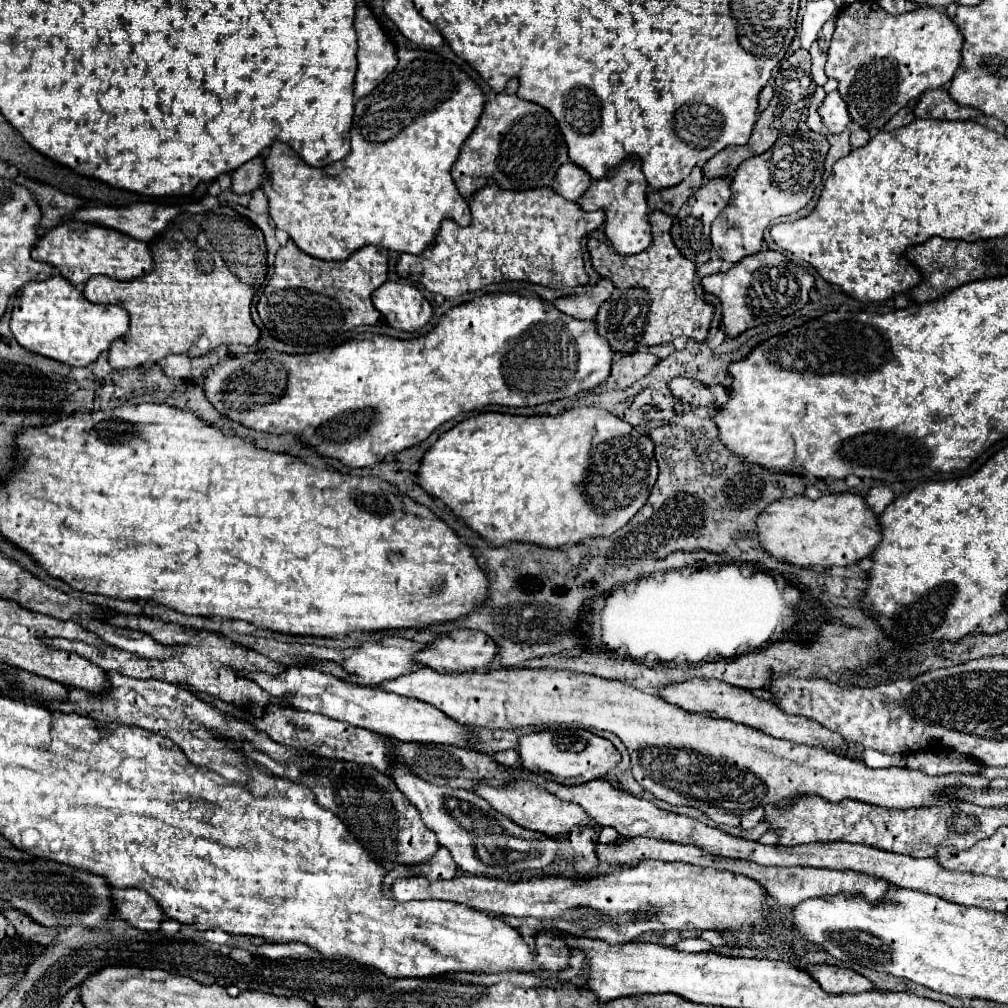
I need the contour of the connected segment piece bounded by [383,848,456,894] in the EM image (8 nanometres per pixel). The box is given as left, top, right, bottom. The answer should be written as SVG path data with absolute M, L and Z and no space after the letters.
M440 848L432 860L424 862L422 865L401 865L398 864L393 870L387 873L383 880L383 889L386 894L390 894L390 884L401 877L424 876L428 880L448 880L454 878L456 874L456 862L448 854L448 850Z

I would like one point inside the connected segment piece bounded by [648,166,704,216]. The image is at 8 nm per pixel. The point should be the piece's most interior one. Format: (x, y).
(670, 200)

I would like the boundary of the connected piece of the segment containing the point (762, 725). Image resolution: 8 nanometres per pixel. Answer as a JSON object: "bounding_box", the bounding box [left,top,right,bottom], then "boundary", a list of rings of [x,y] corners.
{"bounding_box":[658,678,844,750],"boundary":[[[688,678],[684,682],[672,682],[672,684],[666,684],[660,692],[658,692],[658,698],[664,698],[666,702],[670,704],[676,704],[684,710],[690,710],[690,712],[700,712],[700,714],[706,714],[706,716],[714,716],[714,718],[728,718],[728,720],[734,720],[738,724],[744,724],[744,726],[752,726],[768,736],[774,736],[774,738],[782,738],[782,740],[790,740],[790,742],[796,742],[796,744],[808,744],[808,746],[824,746],[828,750],[840,750],[844,746],[842,738],[838,734],[832,734],[830,730],[824,730],[822,726],[818,726],[816,722],[812,720],[806,720],[806,718],[800,718],[800,716],[790,716],[790,714],[784,714],[782,710],[778,710],[770,700],[762,700],[762,698],[756,698],[754,694],[750,694],[748,690],[744,688],[736,688],[736,686],[730,686],[726,682],[720,682],[720,680],[706,680],[706,678]]]}

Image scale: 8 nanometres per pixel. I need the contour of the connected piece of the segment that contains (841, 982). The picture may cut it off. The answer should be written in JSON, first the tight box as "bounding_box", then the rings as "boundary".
{"bounding_box":[806,964,874,994],"boundary":[[[810,964],[806,970],[830,994],[854,994],[854,992],[866,992],[874,988],[870,980],[866,980],[862,974],[850,968],[830,966],[830,964]]]}

